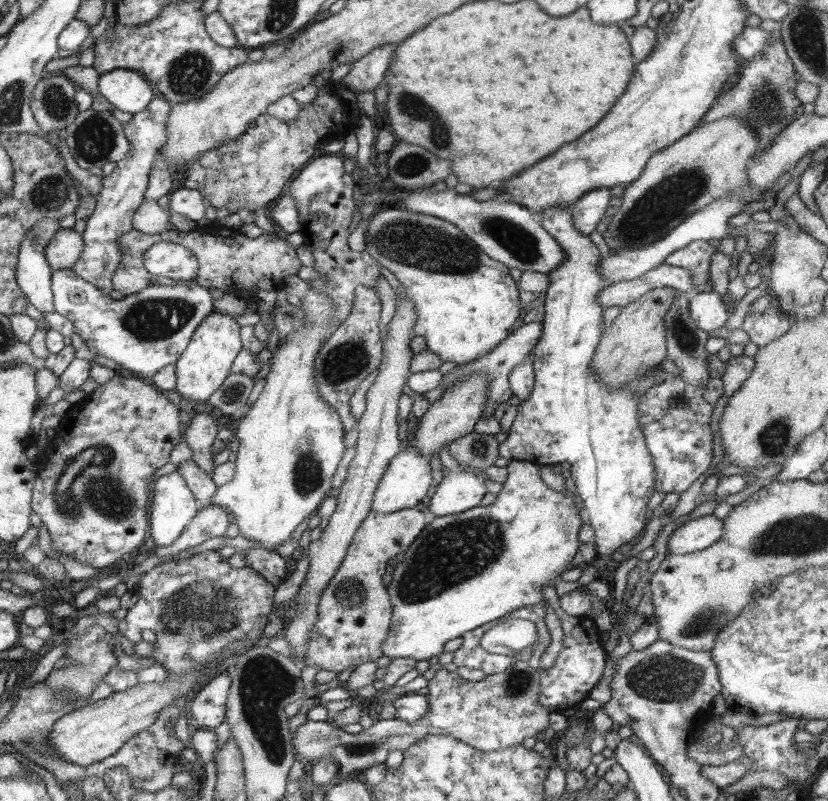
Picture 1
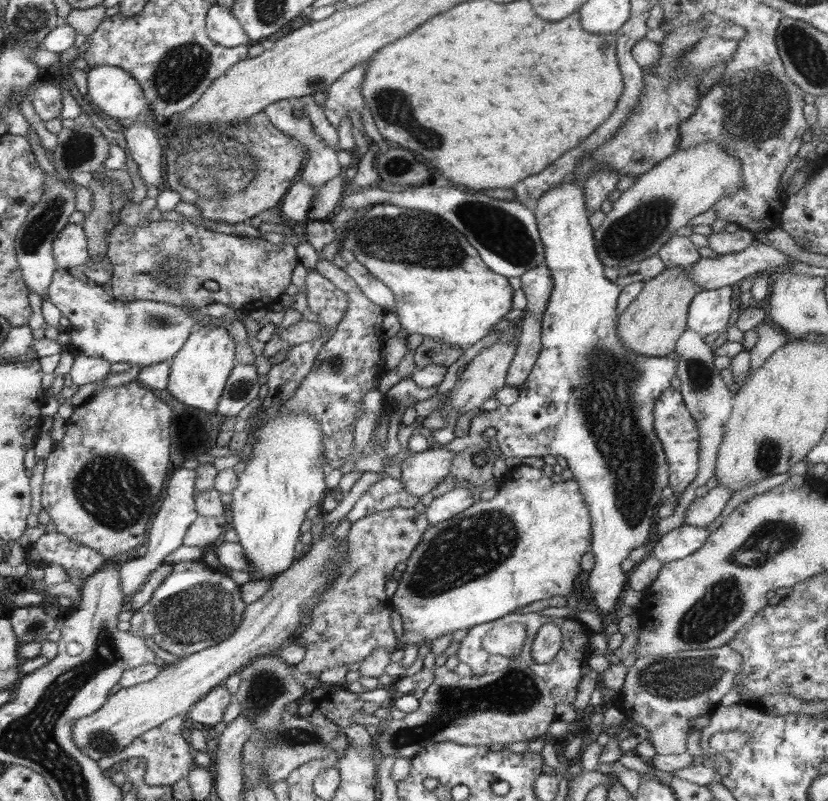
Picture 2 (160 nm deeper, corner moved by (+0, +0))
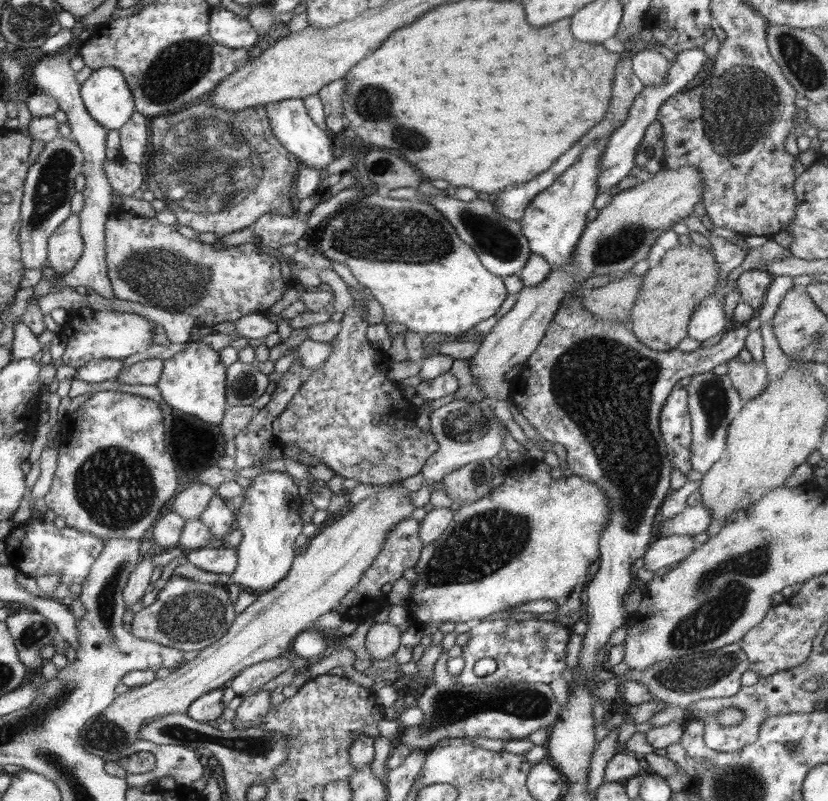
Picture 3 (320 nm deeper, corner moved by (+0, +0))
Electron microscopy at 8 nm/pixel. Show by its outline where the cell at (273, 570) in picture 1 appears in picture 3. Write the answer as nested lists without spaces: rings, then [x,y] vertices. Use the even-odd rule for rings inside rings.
[[[227,545],[191,549],[184,551],[184,555],[188,558],[189,564],[193,564],[200,570],[216,574],[233,575],[238,564],[236,549]]]

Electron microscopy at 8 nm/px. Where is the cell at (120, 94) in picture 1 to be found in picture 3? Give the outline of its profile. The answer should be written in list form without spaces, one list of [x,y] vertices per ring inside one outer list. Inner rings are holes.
[[[99,68],[80,86],[80,97],[90,116],[108,131],[120,131],[137,111],[133,90],[121,69]]]

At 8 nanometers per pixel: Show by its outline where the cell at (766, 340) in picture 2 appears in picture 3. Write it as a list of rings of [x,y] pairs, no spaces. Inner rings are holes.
[[[737,357],[727,362],[727,377],[733,382],[743,401],[752,400],[762,394],[769,384],[764,362],[742,362]]]

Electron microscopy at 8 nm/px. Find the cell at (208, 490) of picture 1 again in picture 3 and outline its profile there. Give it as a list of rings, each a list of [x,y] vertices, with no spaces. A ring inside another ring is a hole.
[[[214,495],[199,519],[212,529],[213,538],[225,541],[225,537],[236,526],[237,516],[229,500],[223,499],[220,495]]]

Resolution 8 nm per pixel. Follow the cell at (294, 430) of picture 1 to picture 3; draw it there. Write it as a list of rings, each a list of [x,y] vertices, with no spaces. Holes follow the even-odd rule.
[[[263,471],[252,479],[252,485],[248,489],[244,488],[246,500],[236,510],[236,526],[242,531],[243,539],[236,547],[238,564],[233,575],[230,575],[229,583],[238,585],[239,588],[250,593],[262,594],[274,588],[281,582],[290,571],[294,558],[296,557],[296,538],[300,536],[302,530],[302,518],[300,517],[302,495],[298,493],[300,484],[293,474],[281,471]]]

